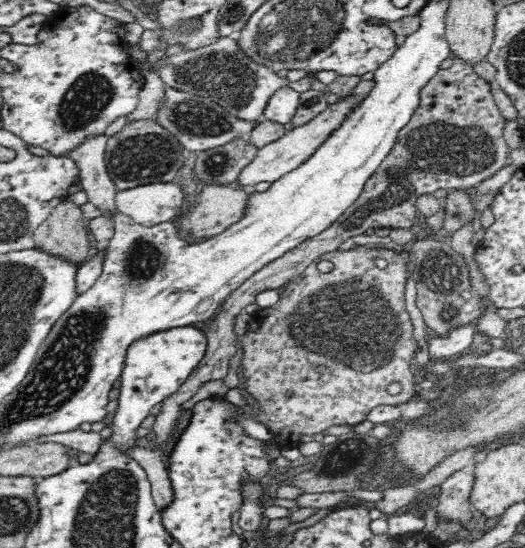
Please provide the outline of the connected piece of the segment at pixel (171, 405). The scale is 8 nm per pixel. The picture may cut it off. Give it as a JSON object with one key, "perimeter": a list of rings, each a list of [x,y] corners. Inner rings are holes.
{"perimeter":[[[452,56],[453,64],[429,80],[420,92],[420,107],[416,114],[400,130],[396,146],[385,157],[383,163],[372,174],[365,185],[365,192],[348,211],[339,216],[339,220],[327,230],[312,239],[301,243],[293,251],[287,252],[280,259],[272,260],[254,272],[241,286],[237,287],[224,300],[216,315],[211,318],[207,330],[207,348],[204,359],[196,370],[179,387],[179,390],[162,402],[161,412],[156,417],[152,429],[157,434],[156,450],[147,451],[138,448],[132,456],[140,461],[146,469],[151,482],[152,497],[155,504],[163,510],[174,499],[173,483],[169,479],[168,458],[161,448],[173,442],[173,430],[181,418],[181,404],[195,396],[197,391],[210,380],[225,378],[229,360],[237,354],[239,344],[235,336],[235,316],[245,312],[245,308],[255,307],[255,298],[259,292],[279,289],[301,272],[315,259],[324,258],[327,253],[344,247],[345,240],[351,236],[363,234],[368,228],[390,228],[410,232],[416,217],[416,200],[421,194],[429,194],[445,188],[445,190],[470,189],[484,180],[491,179],[507,166],[507,141],[504,139],[505,118],[499,112],[491,82],[483,80],[473,72],[469,64]]]}

